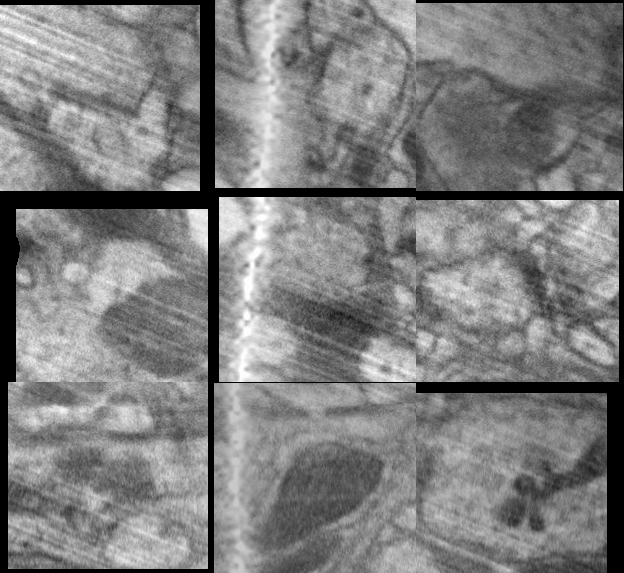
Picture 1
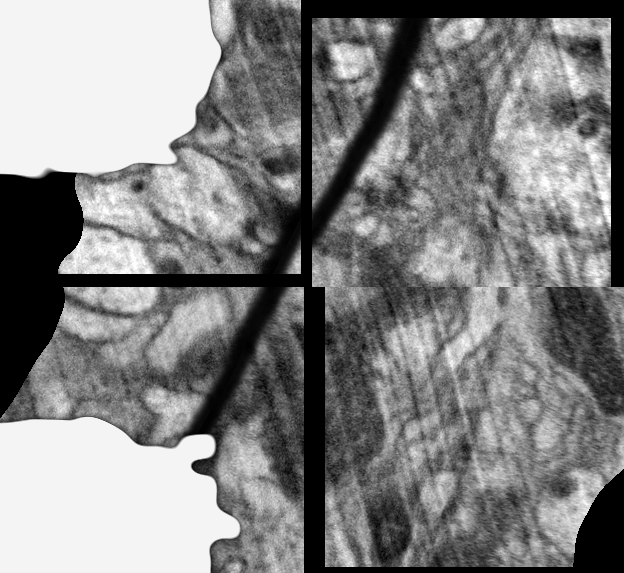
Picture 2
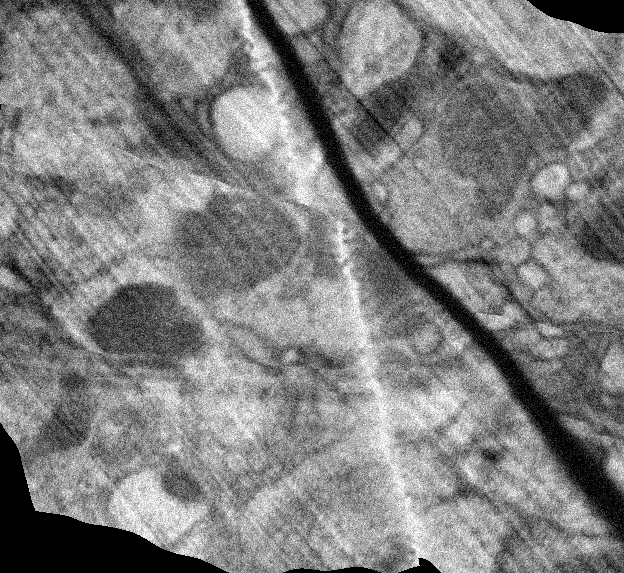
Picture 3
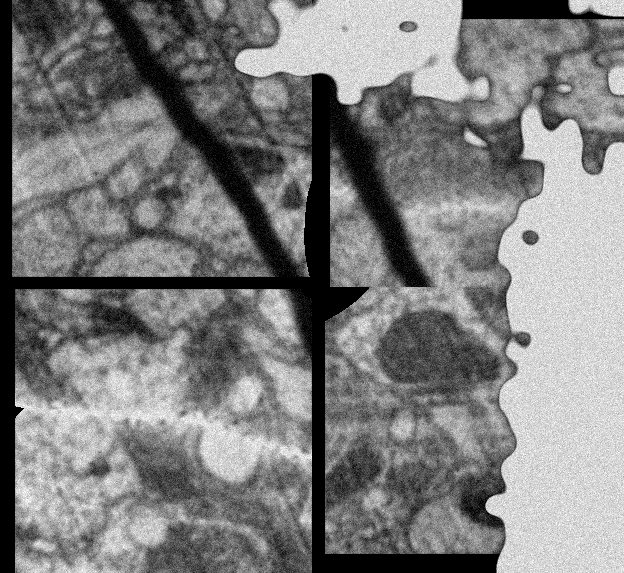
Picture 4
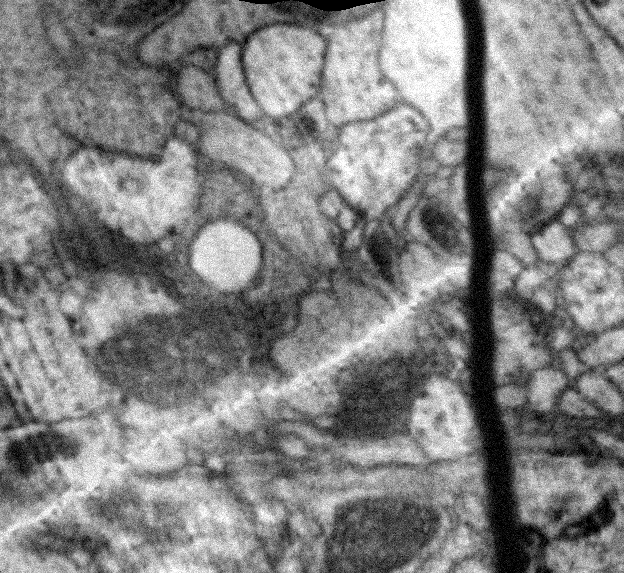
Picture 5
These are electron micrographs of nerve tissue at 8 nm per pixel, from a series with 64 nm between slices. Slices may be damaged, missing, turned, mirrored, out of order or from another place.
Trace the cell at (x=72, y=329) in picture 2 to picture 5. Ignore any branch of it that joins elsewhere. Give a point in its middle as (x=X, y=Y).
(x=231, y=81)

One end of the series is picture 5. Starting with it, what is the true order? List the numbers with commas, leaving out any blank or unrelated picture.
5, 1, 2, 3, 4

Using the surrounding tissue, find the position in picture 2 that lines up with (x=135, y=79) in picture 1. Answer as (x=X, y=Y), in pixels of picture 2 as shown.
(x=130, y=412)

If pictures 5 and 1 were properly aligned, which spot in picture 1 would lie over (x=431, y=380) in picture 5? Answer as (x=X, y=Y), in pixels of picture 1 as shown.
(x=376, y=331)

